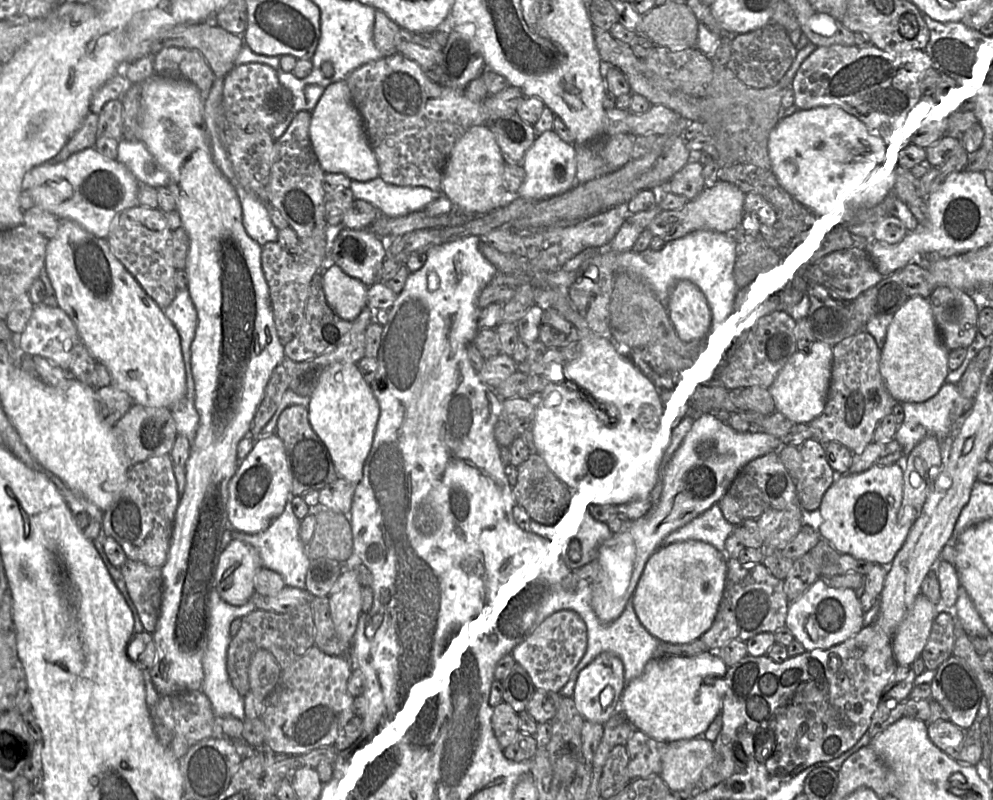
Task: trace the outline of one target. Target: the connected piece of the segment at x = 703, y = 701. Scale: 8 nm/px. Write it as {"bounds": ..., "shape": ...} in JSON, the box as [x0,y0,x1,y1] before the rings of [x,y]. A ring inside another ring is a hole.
{"bounds":[621,651,728,743],"shape":[[[708,651],[694,657],[652,658],[642,675],[628,683],[622,694],[621,710],[634,729],[667,743],[701,737],[714,718],[721,714],[722,708],[722,699],[718,695],[716,684],[719,679],[724,678],[728,666],[715,652]]]}

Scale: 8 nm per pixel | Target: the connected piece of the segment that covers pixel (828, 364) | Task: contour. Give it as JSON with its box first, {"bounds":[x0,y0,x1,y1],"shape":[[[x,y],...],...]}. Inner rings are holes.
{"bounds":[768,340,833,424],"shape":[[[815,340],[809,350],[798,351],[787,360],[768,388],[775,408],[794,424],[809,424],[824,410],[831,380],[833,346]]]}

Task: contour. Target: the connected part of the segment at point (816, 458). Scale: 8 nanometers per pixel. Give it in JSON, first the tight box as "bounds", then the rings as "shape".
{"bounds":[796,440,837,512],"shape":[[[805,440],[798,448],[802,456],[802,473],[796,481],[798,504],[804,512],[818,511],[837,473],[827,461],[824,444],[818,440]]]}

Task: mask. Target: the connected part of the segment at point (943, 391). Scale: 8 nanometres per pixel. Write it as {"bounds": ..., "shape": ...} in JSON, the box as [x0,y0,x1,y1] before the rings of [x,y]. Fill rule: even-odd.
{"bounds":[894,382,973,469],"shape":[[[945,382],[936,395],[923,402],[901,403],[905,418],[899,425],[894,439],[903,449],[902,457],[896,462],[905,469],[909,454],[926,437],[935,436],[941,443],[949,435],[955,437],[956,431],[964,422],[972,408],[973,400],[965,398],[959,390],[958,385]]]}

